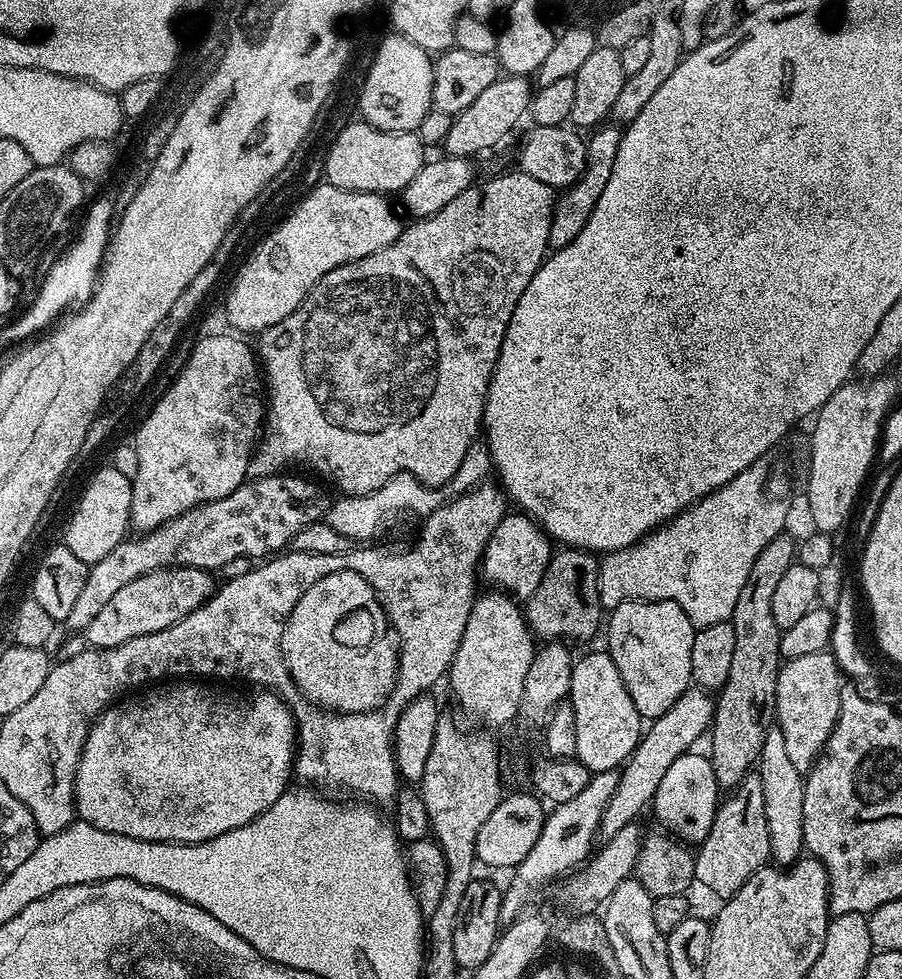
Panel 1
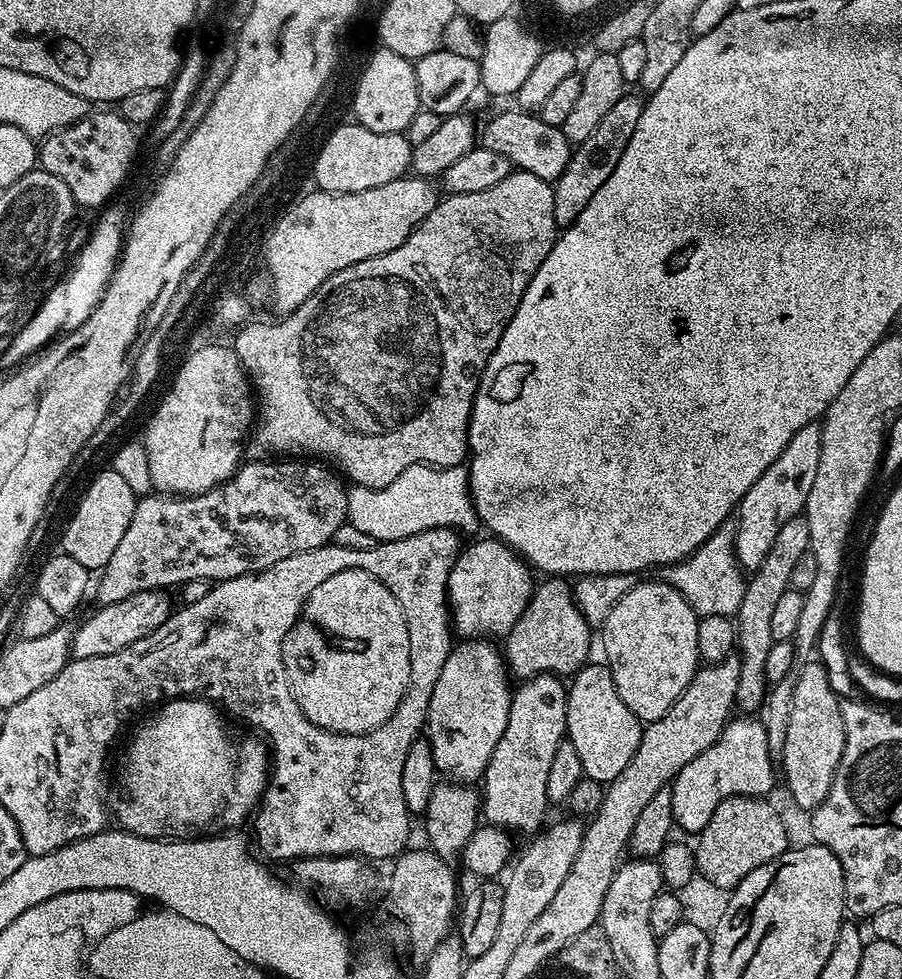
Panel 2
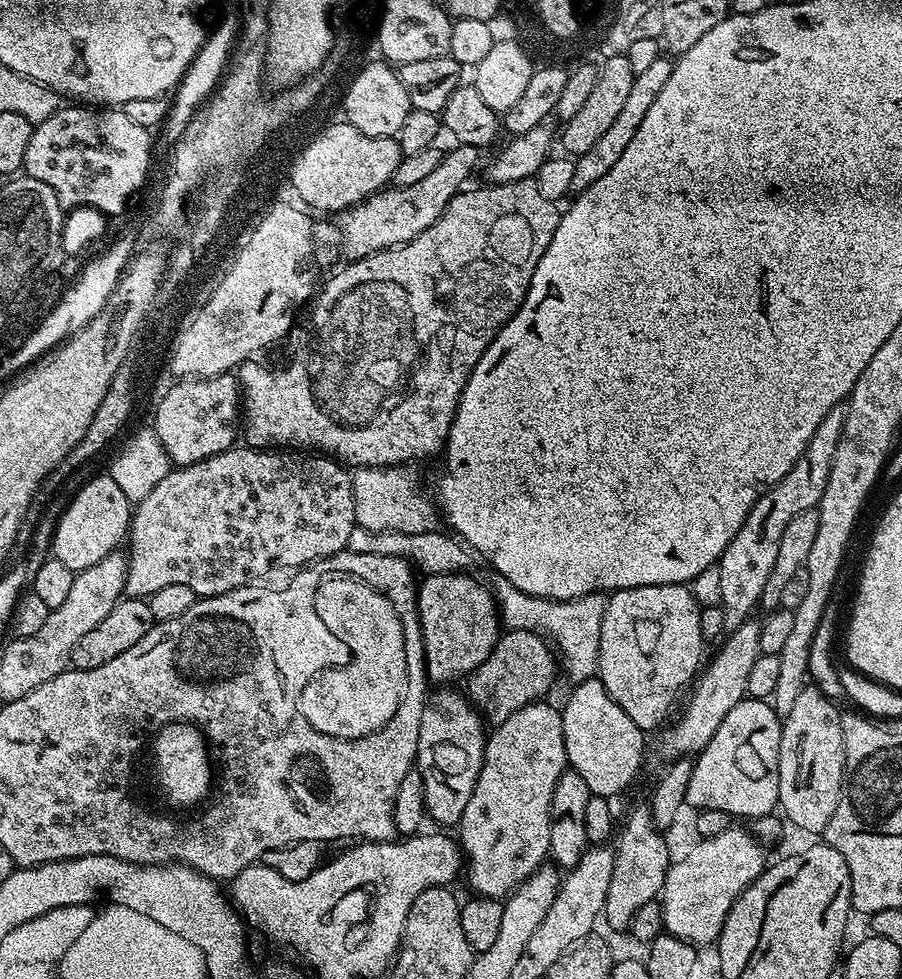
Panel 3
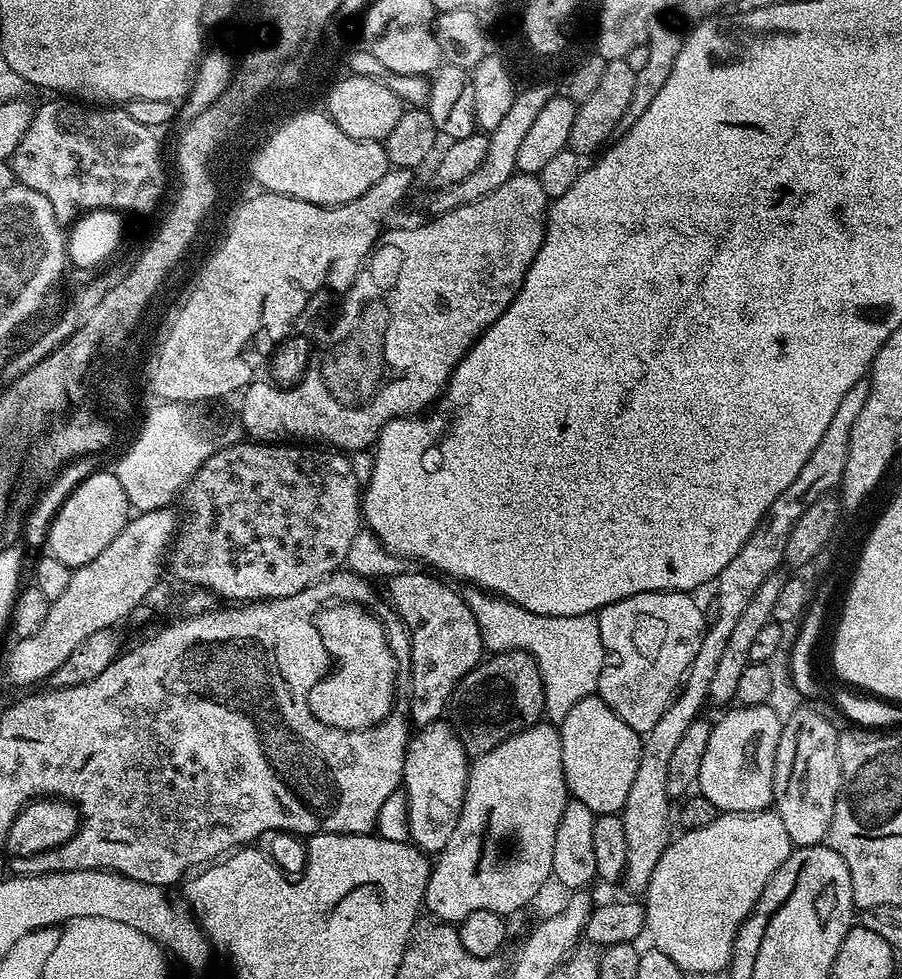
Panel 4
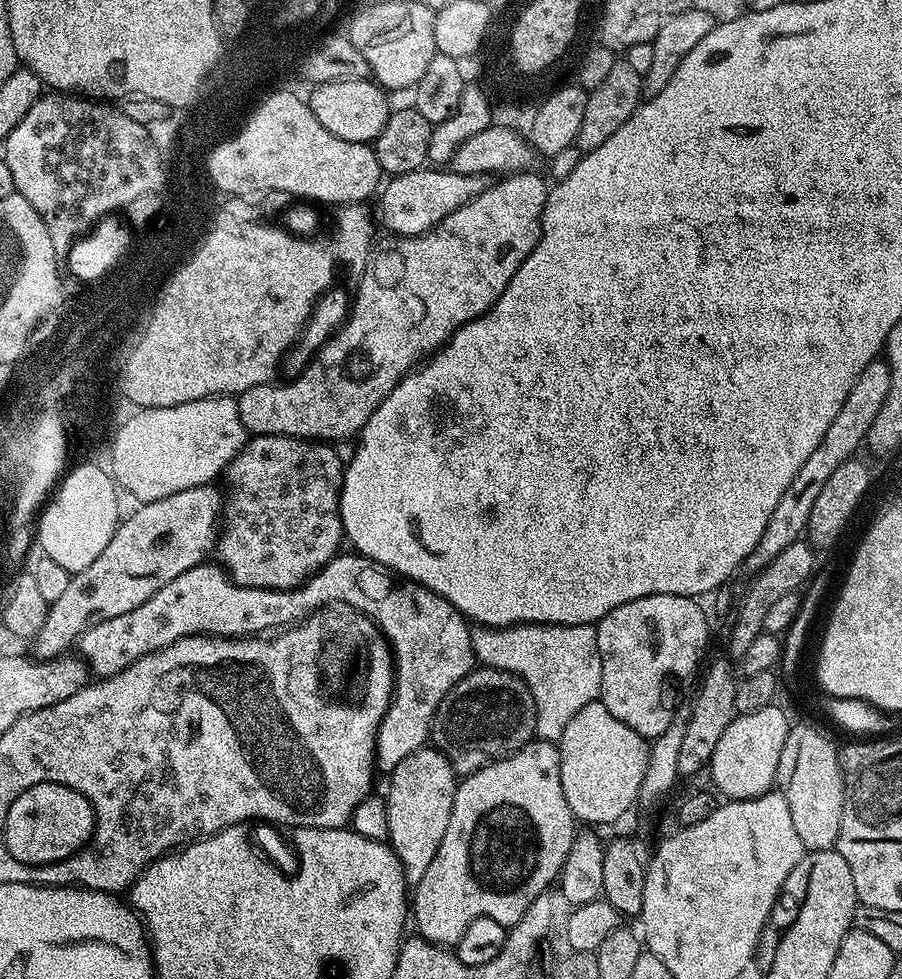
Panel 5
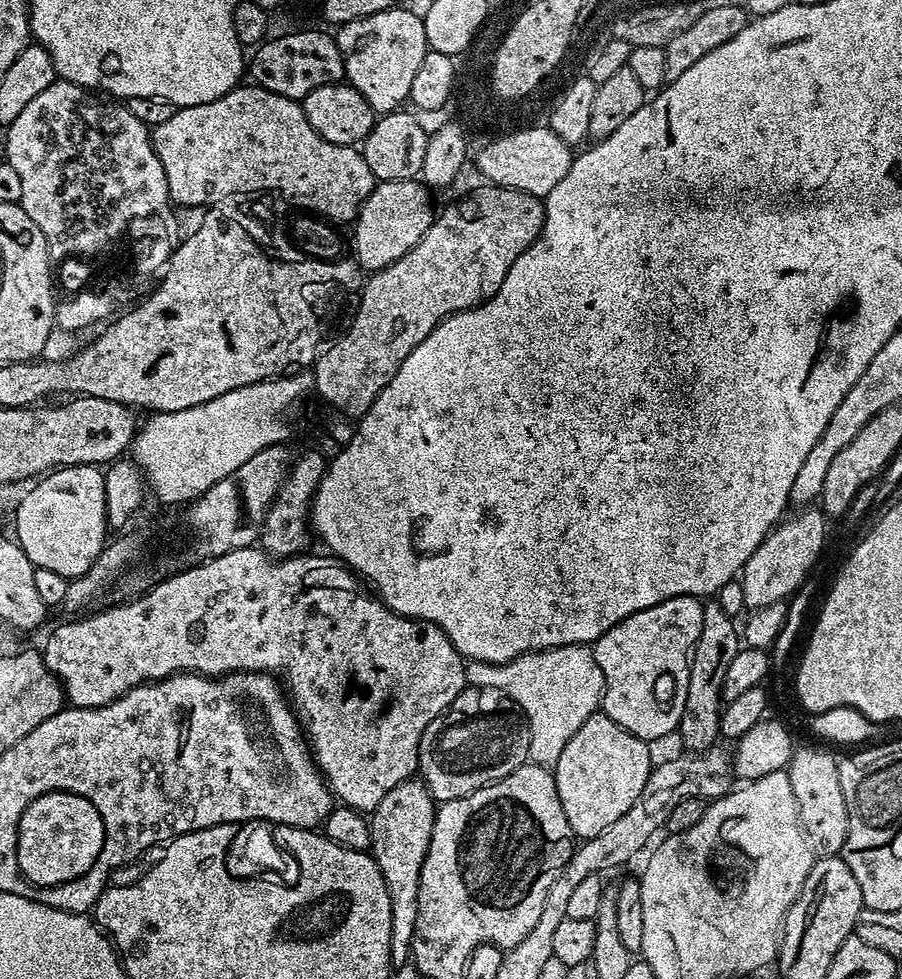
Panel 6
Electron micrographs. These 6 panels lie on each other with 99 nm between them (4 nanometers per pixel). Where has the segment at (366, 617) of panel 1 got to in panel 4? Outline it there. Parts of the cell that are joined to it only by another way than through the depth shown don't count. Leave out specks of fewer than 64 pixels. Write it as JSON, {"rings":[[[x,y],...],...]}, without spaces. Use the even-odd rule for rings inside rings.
{"rings":[[[338,608],[324,612],[322,622],[328,622],[326,644],[334,652],[332,662],[335,668],[325,676],[322,684],[315,685],[310,696],[311,713],[324,725],[334,726],[336,729],[366,729],[376,725],[393,711],[396,676],[399,677],[400,674],[397,655],[388,646],[388,634],[380,634],[378,626],[354,608]]]}

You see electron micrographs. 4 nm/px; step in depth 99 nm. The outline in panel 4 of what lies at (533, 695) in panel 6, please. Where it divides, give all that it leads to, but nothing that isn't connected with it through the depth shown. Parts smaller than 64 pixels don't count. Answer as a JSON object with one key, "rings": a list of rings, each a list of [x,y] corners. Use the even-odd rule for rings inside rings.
{"rings":[[[468,586],[462,595],[470,606],[489,653],[527,652],[538,666],[544,683],[544,711],[547,719],[559,722],[582,698],[593,695],[598,686],[598,674],[606,662],[600,617],[596,614],[577,616],[547,616],[534,614],[509,600],[503,600],[482,588]]]}

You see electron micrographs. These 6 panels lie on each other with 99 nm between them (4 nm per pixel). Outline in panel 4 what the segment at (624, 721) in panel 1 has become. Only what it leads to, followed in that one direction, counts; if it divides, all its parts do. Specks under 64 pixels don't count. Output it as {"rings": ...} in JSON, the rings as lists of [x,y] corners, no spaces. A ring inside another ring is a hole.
{"rings":[[[593,694],[582,698],[566,714],[564,720],[559,721],[560,741],[562,742],[562,770],[564,781],[568,787],[571,799],[582,802],[582,806],[590,806],[590,810],[597,816],[605,816],[611,812],[623,813],[626,794],[630,794],[630,785],[634,783],[634,774],[638,774],[638,762],[640,761],[641,733],[635,732],[599,695]]]}

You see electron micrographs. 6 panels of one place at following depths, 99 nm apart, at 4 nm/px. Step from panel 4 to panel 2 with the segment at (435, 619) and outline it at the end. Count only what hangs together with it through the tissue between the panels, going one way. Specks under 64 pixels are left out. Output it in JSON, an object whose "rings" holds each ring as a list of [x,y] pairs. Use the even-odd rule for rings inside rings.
{"rings":[[[480,539],[460,552],[449,572],[447,601],[451,623],[460,638],[504,638],[530,602],[534,572],[520,553],[501,540]]]}

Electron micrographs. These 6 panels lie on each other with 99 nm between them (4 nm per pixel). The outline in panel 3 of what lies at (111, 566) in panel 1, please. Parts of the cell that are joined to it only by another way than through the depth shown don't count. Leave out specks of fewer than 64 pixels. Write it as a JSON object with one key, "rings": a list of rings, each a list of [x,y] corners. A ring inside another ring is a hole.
{"rings":[[[233,446],[224,452],[208,456],[193,464],[173,467],[162,478],[154,490],[134,504],[132,522],[128,525],[126,537],[126,559],[128,573],[124,583],[124,596],[128,598],[152,598],[155,592],[163,588],[189,588],[197,592],[197,597],[226,594],[235,588],[244,588],[248,584],[263,581],[267,572],[276,572],[279,568],[299,570],[317,560],[327,560],[348,548],[350,530],[358,527],[354,514],[354,494],[352,493],[352,472],[343,463],[323,454],[305,454],[300,450],[261,450],[247,446]]]}

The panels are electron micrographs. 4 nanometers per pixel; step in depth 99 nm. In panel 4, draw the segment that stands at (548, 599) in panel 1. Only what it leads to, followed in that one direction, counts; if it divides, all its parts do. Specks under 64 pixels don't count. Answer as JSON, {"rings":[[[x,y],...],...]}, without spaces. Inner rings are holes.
{"rings":[[[497,652],[488,659],[456,683],[446,705],[452,729],[472,758],[494,750],[545,715],[542,674],[527,652]]]}

